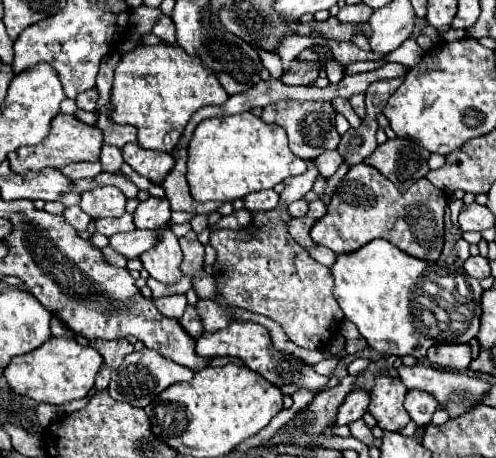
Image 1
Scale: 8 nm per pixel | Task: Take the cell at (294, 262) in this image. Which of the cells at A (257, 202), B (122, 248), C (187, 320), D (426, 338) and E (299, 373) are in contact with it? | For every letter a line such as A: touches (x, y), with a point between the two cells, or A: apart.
A: touches (268, 209)
B: apart
C: touches (198, 318)
D: touches (333, 293)
E: touches (218, 330)

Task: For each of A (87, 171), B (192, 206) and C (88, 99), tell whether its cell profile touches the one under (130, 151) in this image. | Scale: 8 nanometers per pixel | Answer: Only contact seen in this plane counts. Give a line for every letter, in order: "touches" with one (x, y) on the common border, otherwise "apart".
A: apart
B: touches (169, 172)
C: apart

